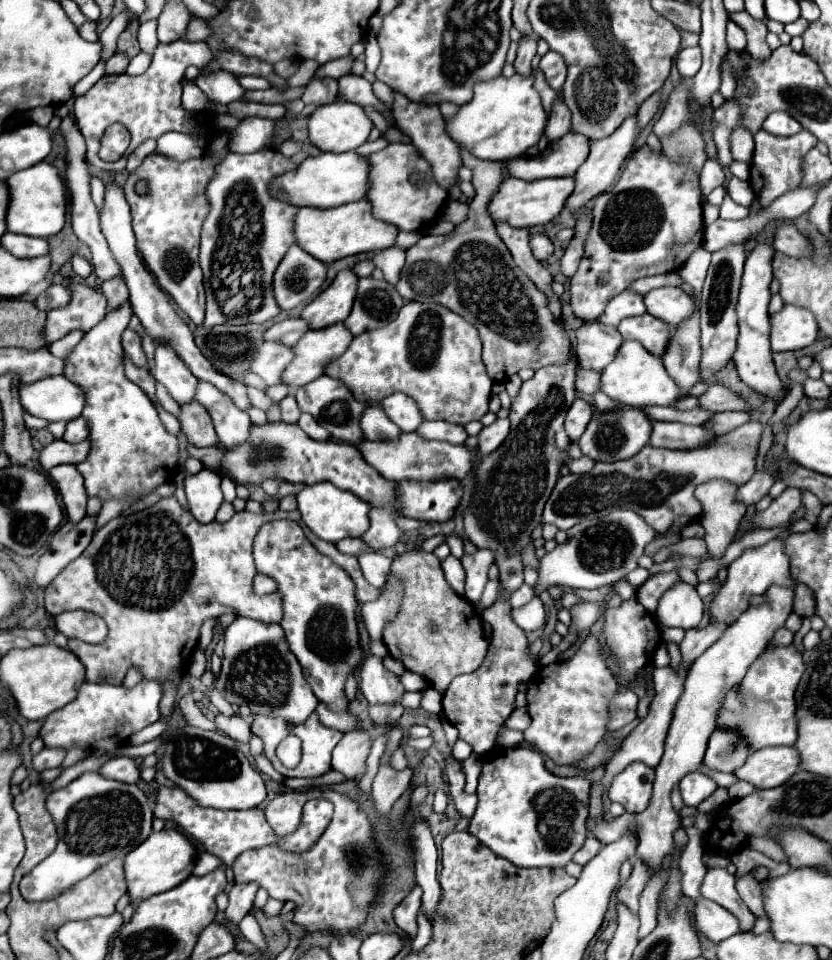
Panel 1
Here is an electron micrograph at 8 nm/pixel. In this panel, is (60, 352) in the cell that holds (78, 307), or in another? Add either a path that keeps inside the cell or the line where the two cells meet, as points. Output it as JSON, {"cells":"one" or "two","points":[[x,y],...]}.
{"cells":"two","points":[[48,345],[64,338],[73,330],[86,333]]}

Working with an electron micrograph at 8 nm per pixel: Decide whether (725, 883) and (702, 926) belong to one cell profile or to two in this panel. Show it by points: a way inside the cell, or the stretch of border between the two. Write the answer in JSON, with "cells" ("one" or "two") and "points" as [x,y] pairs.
{"cells":"two","points":[[700,898],[716,902],[729,910],[729,912],[732,912],[737,917],[737,920],[739,920],[742,931]]}

